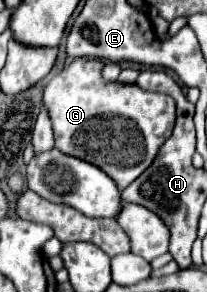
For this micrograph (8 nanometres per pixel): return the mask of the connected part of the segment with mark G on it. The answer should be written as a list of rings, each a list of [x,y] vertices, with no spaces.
[[[86,58],[70,62],[48,82],[44,104],[52,122],[56,148],[62,154],[98,166],[122,190],[152,164],[160,146],[170,138],[176,104],[168,94],[144,92],[134,84],[104,82],[100,76],[102,66],[102,62]]]

